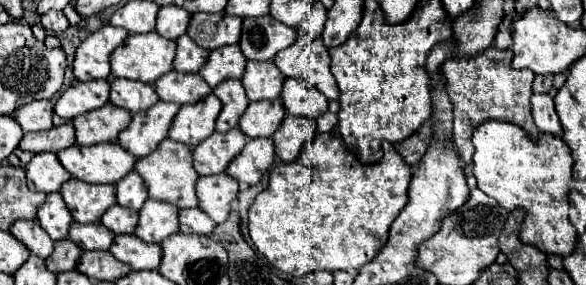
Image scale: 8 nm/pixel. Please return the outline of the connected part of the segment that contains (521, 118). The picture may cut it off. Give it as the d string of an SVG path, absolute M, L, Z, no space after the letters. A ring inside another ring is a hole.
M491 46L489 50L481 52L481 56L457 56L449 58L441 72L447 82L447 96L453 104L453 142L457 146L459 156L471 164L473 156L473 144L471 134L473 128L479 126L485 120L505 120L511 124L521 126L527 136L537 142L539 140L539 128L533 122L531 116L531 84L535 74L529 70L513 70L511 68L511 50L497 50Z

